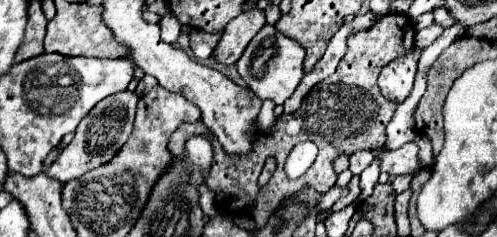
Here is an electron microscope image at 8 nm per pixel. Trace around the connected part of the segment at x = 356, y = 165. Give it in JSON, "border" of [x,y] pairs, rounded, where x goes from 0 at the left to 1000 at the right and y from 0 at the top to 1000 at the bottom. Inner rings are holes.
{"border":[[[724,633],[724,641],[708,650],[704,658],[704,726],[724,734],[732,709],[740,709],[748,692],[748,675],[753,675],[753,650],[744,633],[736,633],[736,641]]]}

